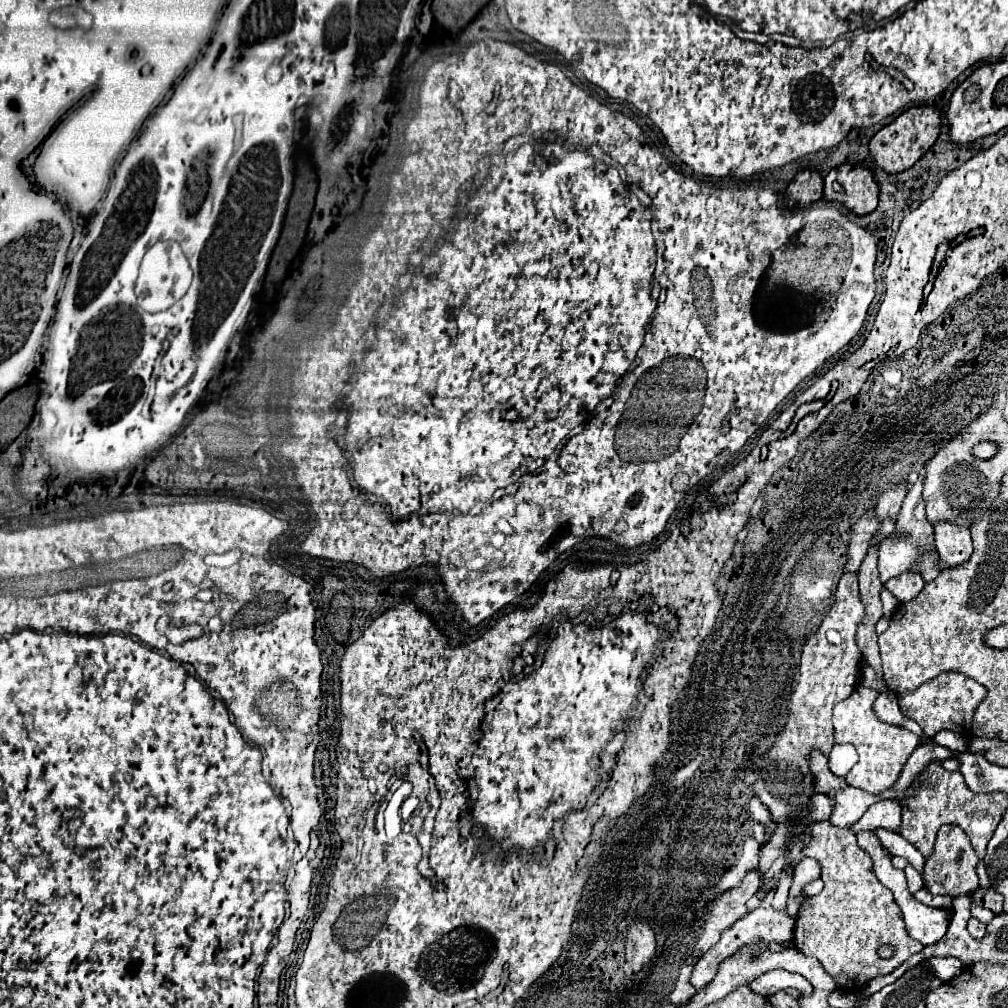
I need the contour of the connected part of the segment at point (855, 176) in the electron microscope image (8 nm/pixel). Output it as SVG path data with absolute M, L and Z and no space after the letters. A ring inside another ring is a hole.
M845 163L825 177L825 199L843 203L855 215L867 215L877 207L879 185L871 169ZM835 183L839 191L833 187Z

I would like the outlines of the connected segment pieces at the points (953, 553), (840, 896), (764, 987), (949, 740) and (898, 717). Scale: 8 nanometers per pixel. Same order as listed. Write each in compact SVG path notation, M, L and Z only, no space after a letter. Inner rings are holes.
M939 521L933 525L933 537L939 557L949 565L963 565L973 553L971 535L967 527L957 527L951 521Z
M817 821L811 827L807 827L803 833L803 853L807 857L813 857L819 861L821 881L825 883L825 887L819 895L811 897L803 905L801 917L795 921L795 931L793 931L795 947L803 955L817 957L819 963L823 965L823 969L839 983L839 989L843 989L847 993L859 993L873 977L891 973L905 959L909 959L911 955L919 953L923 949L923 945L919 945L915 939L911 939L907 935L903 917L899 913L899 907L897 907L893 895L875 877L875 873L871 869L871 859L867 857L867 853L863 849L859 849L859 845L855 841L855 833L851 833L849 829L839 829L839 827L831 825L831 821ZM885 943L895 947L895 955L891 959L881 959L877 955L877 947L885 945Z
M767 971L761 977L757 977L755 981L751 981L749 987L753 993L763 995L763 997L769 997L787 987L795 987L803 995L811 995L811 989L813 989L811 983L805 981L805 977L801 977L797 973L789 973L789 971Z
M939 731L933 741L941 747L947 747L955 753L967 753L967 743L965 743L965 737L961 733L955 733L955 731Z
M893 692L879 694L878 698L875 699L875 711L877 711L877 717L881 717L881 721L905 727L907 731L917 733L919 737L923 737L921 727L915 721L911 721L911 719L901 715L899 705L897 705L897 695Z

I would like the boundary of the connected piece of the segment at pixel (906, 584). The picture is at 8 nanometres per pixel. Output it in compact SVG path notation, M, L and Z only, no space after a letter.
M901 573L887 581L884 587L888 589L901 603L906 603L915 598L923 589L923 579L919 573Z

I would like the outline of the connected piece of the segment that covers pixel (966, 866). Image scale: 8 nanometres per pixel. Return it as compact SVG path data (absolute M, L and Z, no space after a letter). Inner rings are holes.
M943 825L937 833L935 839L935 849L933 855L925 859L923 867L923 883L925 887L935 893L935 895L967 895L979 887L977 875L975 875L975 865L977 865L977 855L969 843L969 837L955 825Z

